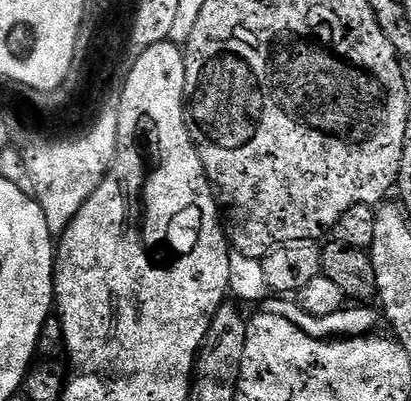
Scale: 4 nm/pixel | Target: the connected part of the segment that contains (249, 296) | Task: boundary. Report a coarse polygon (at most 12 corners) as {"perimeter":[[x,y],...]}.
{"perimeter":[[230,252],[230,294],[262,315],[290,321],[316,339],[376,330],[372,306],[315,317],[296,300],[270,295],[260,260]]}

